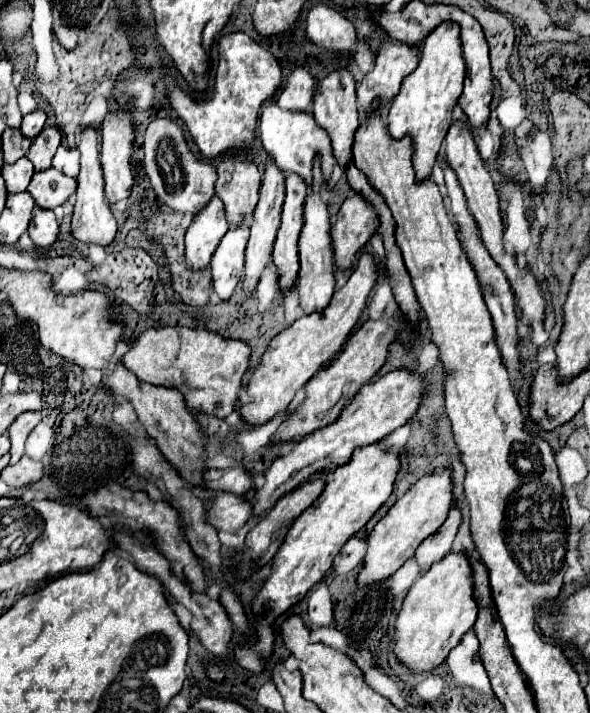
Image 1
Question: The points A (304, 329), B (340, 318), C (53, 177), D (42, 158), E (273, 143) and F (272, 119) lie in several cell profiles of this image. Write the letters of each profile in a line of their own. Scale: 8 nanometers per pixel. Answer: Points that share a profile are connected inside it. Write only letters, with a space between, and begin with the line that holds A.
A B
C
D
E F

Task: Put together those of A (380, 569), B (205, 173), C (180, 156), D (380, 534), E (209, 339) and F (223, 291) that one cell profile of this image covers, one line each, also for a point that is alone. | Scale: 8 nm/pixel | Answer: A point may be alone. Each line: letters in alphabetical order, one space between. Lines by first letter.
A D
B C
E
F

